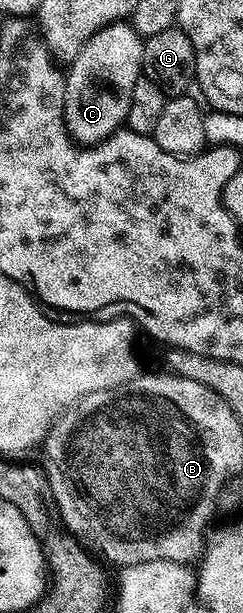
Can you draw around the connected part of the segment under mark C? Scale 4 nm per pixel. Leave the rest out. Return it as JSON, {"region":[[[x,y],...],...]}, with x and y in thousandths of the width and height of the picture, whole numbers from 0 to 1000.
{"region":[[[543,38],[449,39],[379,55],[379,62],[346,69],[346,82],[329,82],[329,88],[284,100],[267,119],[263,192],[272,210],[317,233],[342,238],[395,237],[514,204],[527,171],[543,166],[543,145],[593,124],[588,67]]]}

